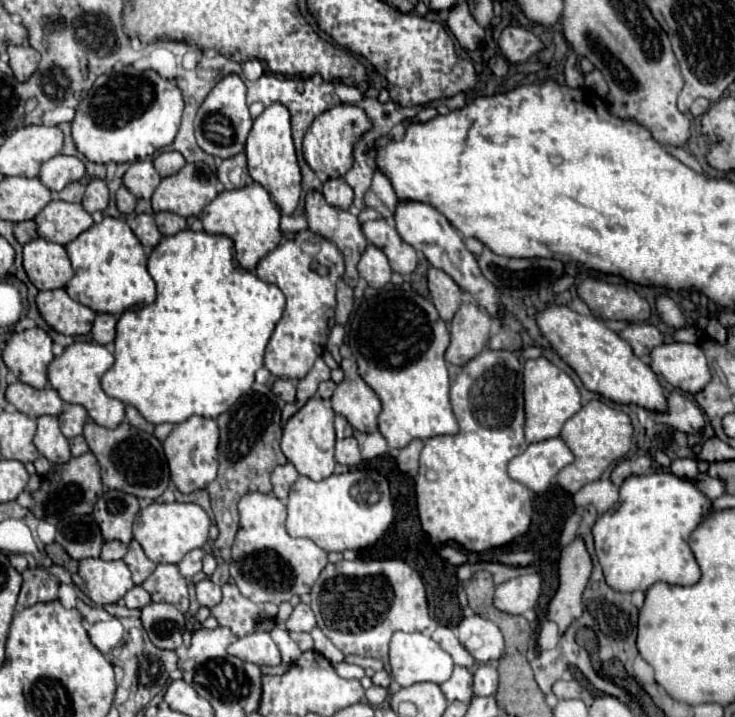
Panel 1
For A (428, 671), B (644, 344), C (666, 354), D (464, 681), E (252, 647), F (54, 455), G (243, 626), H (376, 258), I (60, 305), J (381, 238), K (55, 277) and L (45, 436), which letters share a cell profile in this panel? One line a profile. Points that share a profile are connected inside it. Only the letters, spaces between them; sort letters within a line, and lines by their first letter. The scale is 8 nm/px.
A
B
C
D
E
F L
G
H
I
J
K

